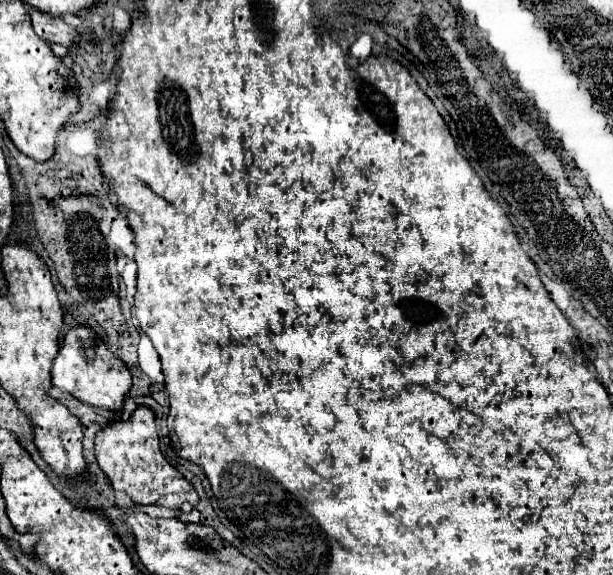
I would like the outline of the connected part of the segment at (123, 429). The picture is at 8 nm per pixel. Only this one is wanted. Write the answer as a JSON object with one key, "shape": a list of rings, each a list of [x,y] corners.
{"shape":[[[138,406],[130,420],[118,420],[96,434],[96,462],[110,478],[114,490],[124,490],[138,506],[164,506],[180,510],[184,502],[198,504],[194,486],[166,462],[158,446],[158,432],[154,424],[154,412],[148,406]]]}

